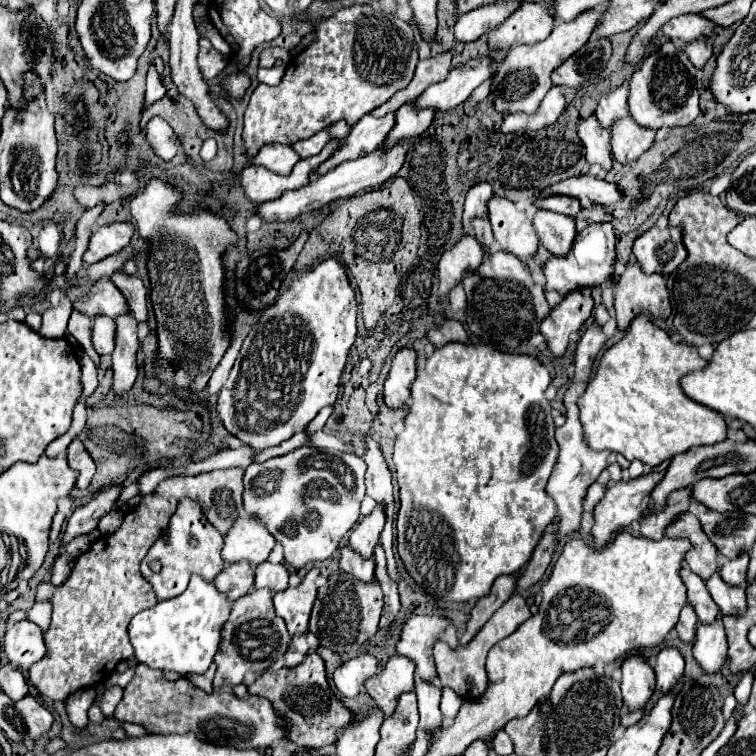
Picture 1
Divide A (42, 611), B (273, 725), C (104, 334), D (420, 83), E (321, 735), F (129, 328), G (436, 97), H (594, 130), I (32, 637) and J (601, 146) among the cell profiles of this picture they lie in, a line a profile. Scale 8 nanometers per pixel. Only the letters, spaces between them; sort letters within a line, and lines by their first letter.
A
B
C
D
E
F
G
H J
I

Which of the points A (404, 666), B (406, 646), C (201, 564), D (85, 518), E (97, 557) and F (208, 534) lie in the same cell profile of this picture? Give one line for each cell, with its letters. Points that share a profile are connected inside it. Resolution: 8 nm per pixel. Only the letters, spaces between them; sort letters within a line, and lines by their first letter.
A
B
C F
D
E

